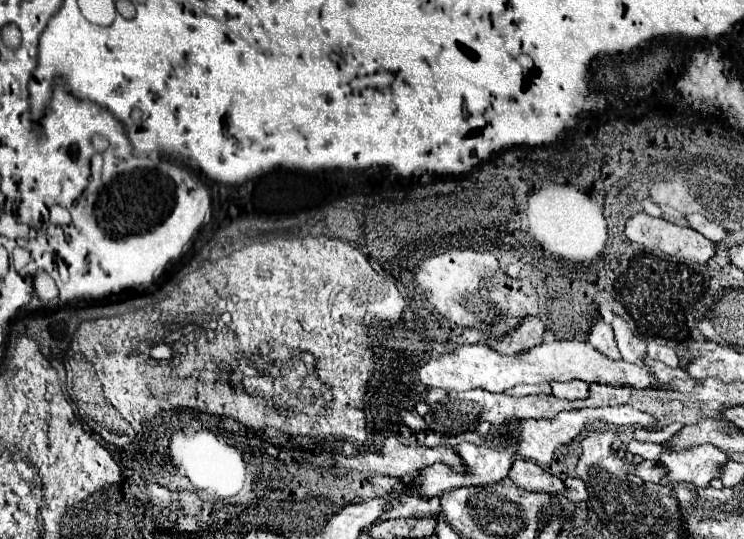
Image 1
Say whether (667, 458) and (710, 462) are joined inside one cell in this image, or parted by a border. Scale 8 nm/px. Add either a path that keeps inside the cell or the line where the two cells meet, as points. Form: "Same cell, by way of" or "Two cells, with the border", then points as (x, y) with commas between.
Same cell, by way of (702, 463)

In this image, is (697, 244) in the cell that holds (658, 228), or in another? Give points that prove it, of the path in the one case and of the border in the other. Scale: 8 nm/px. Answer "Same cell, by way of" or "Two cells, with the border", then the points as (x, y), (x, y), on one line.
Same cell, by way of (678, 239)

